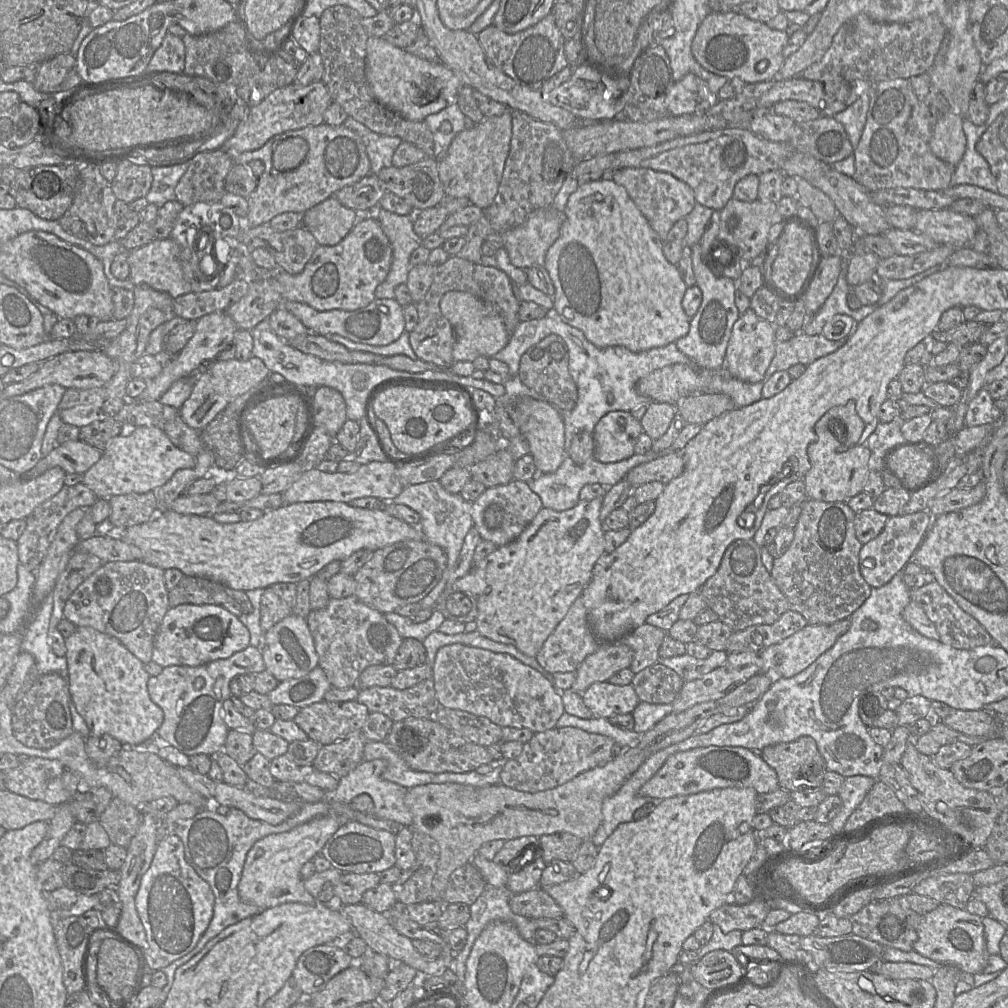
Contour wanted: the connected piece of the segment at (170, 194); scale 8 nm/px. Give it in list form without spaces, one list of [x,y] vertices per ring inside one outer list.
[[[190,161],[172,166],[152,167],[153,182],[145,196],[148,203],[161,207],[168,201],[176,200],[175,187],[186,172]]]

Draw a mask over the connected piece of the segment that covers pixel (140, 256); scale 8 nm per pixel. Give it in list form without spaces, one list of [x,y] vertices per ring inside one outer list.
[[[155,238],[148,244],[129,252],[128,264],[130,279],[136,285],[148,285],[151,288],[168,293],[173,299],[191,292],[190,284],[184,279],[180,265],[180,247],[171,238]]]

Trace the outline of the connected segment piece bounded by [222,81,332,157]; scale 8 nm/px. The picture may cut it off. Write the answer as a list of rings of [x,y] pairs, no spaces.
[[[323,81],[307,86],[290,84],[274,90],[258,105],[249,109],[234,134],[225,142],[222,149],[232,154],[261,148],[270,138],[289,130],[307,126],[317,126],[323,122],[324,112],[332,102],[328,88]]]

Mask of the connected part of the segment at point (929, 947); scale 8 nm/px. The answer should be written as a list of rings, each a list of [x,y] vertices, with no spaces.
[[[940,904],[936,909],[920,916],[916,931],[918,938],[913,950],[926,958],[942,965],[952,965],[971,975],[982,973],[988,963],[990,954],[986,949],[982,920],[967,910]]]

